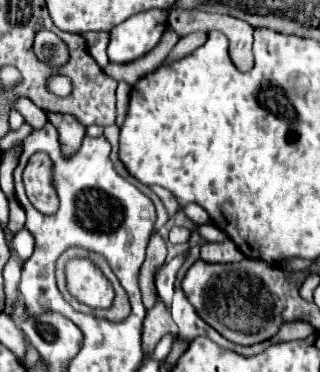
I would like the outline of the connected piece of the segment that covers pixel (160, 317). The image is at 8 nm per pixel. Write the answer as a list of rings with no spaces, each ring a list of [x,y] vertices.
[[[159,300],[147,312],[147,318],[145,318],[145,324],[143,324],[143,352],[145,354],[151,354],[157,346],[157,342],[167,334],[167,321],[170,329],[178,329],[173,321],[170,309],[165,308],[163,302]]]

